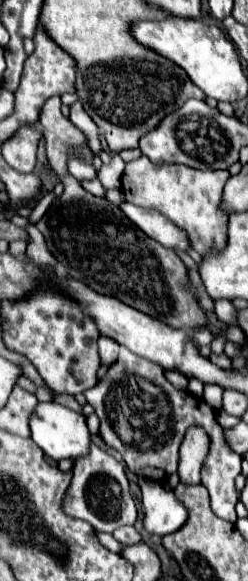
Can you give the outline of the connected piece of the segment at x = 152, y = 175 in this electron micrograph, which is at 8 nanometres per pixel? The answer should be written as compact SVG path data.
M147 157L129 161L123 173L123 193L129 203L157 209L165 213L173 223L183 227L191 237L191 247L209 257L213 251L221 251L227 243L227 215L219 211L221 193L229 171L201 171L187 165L153 165Z

